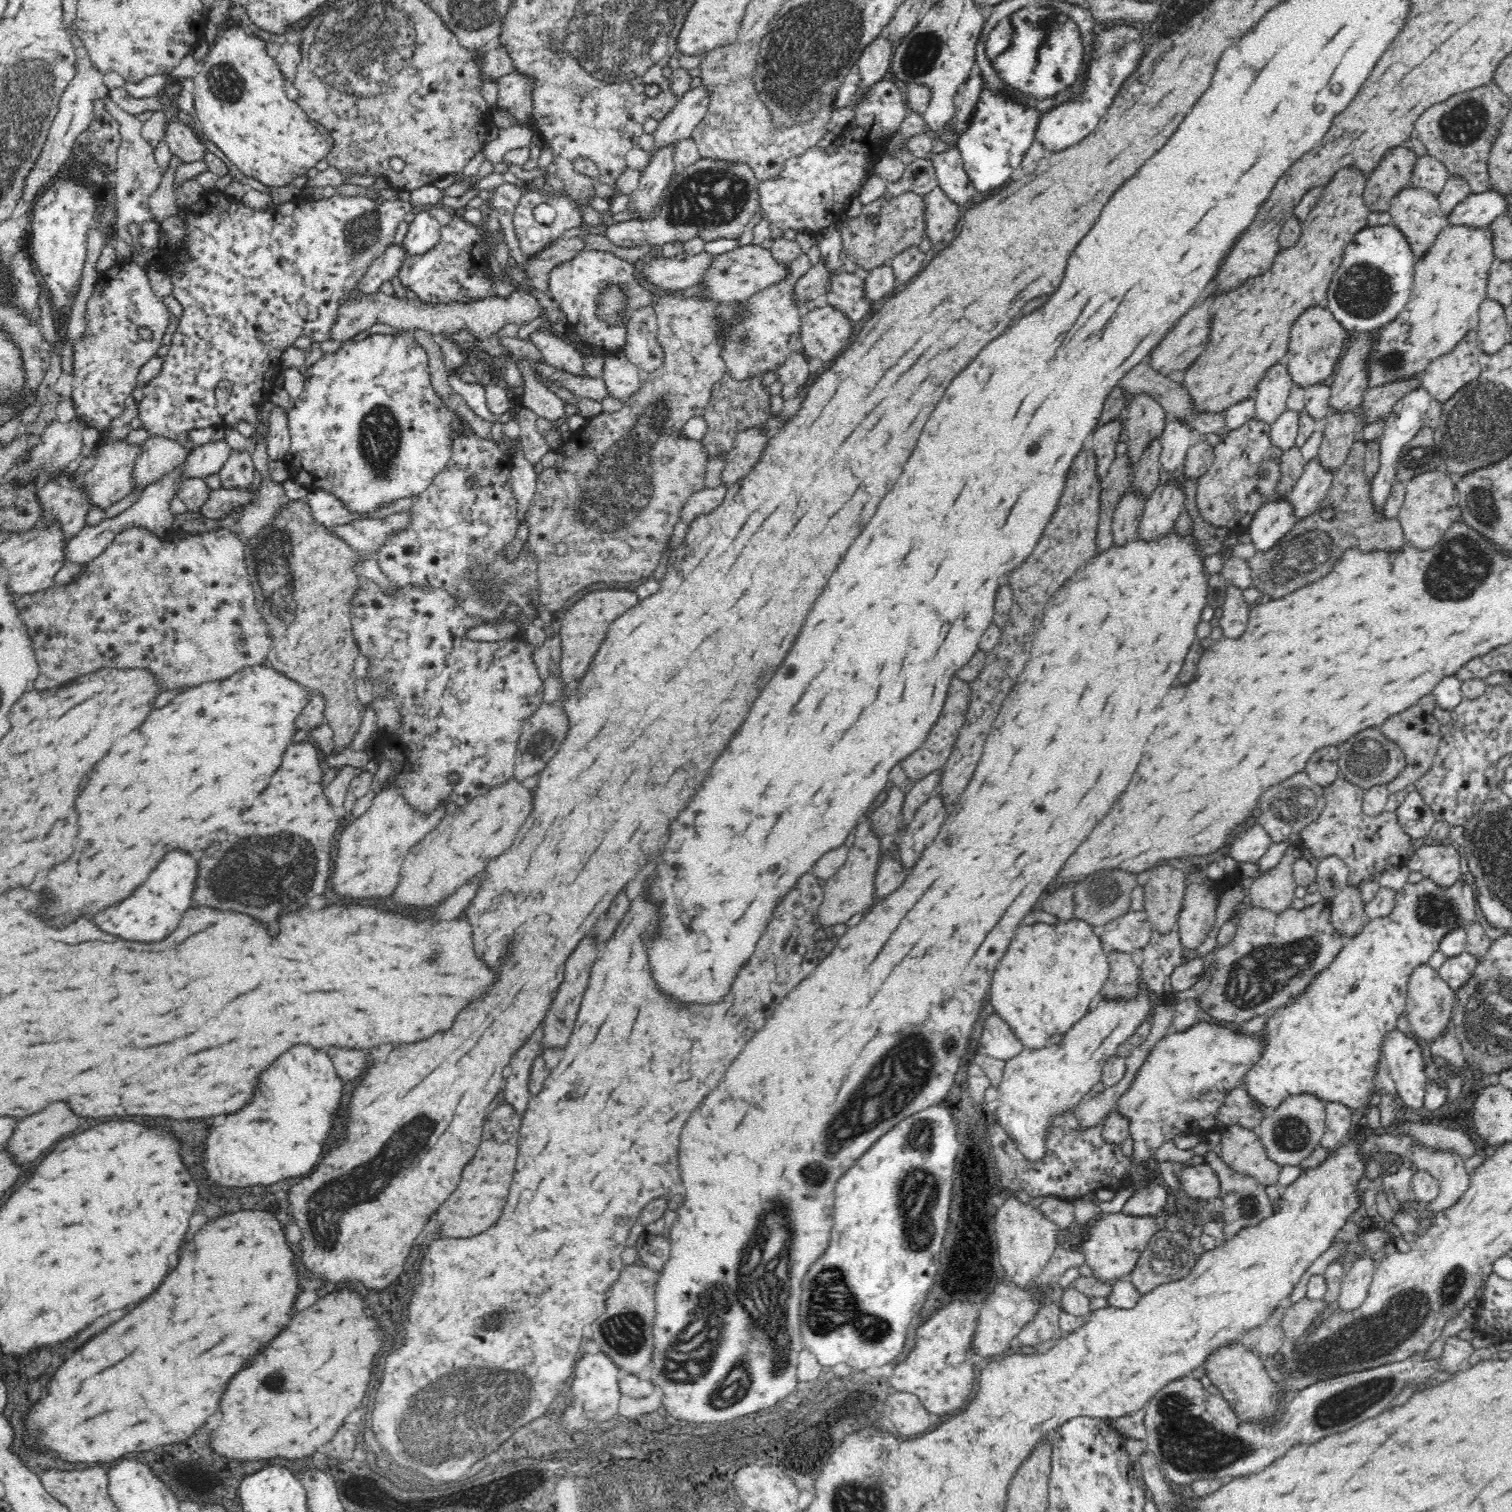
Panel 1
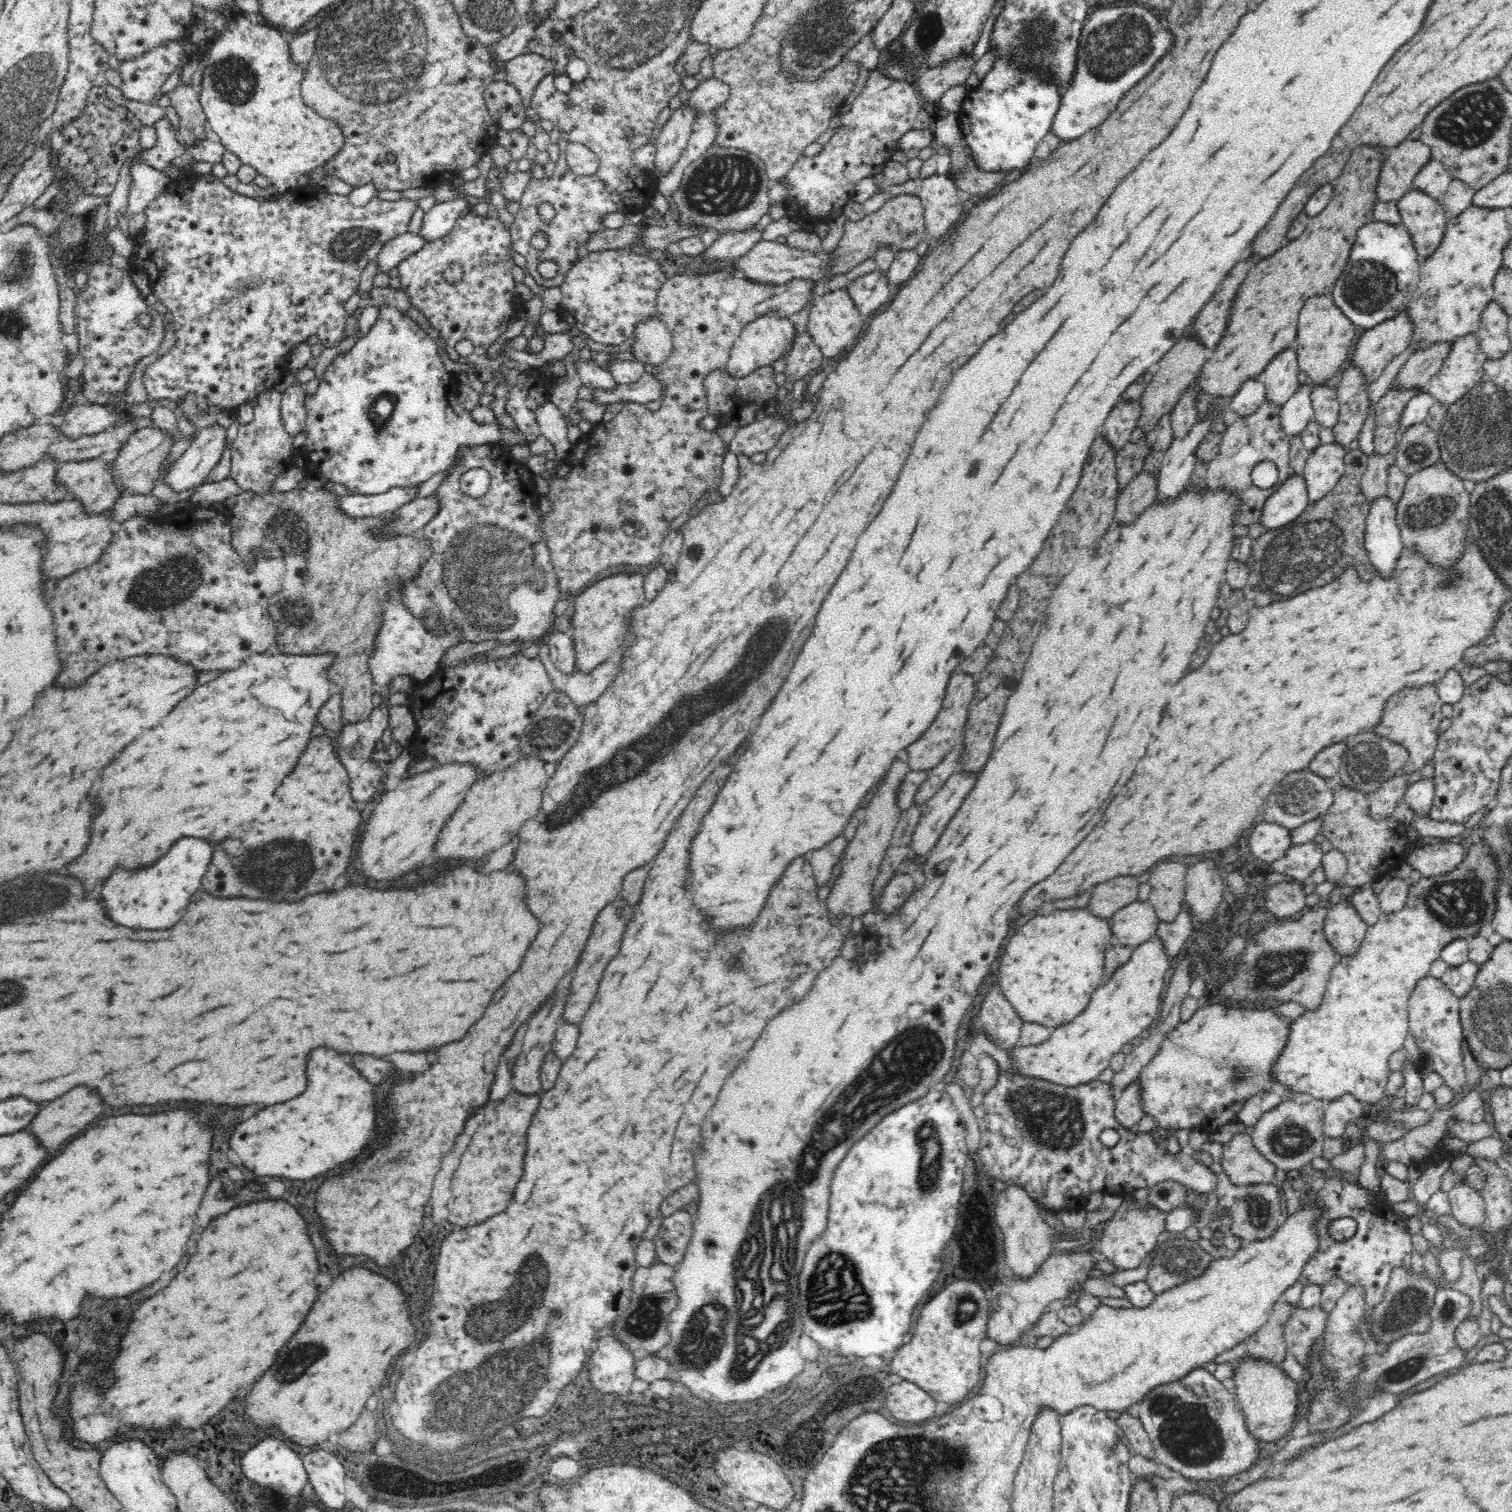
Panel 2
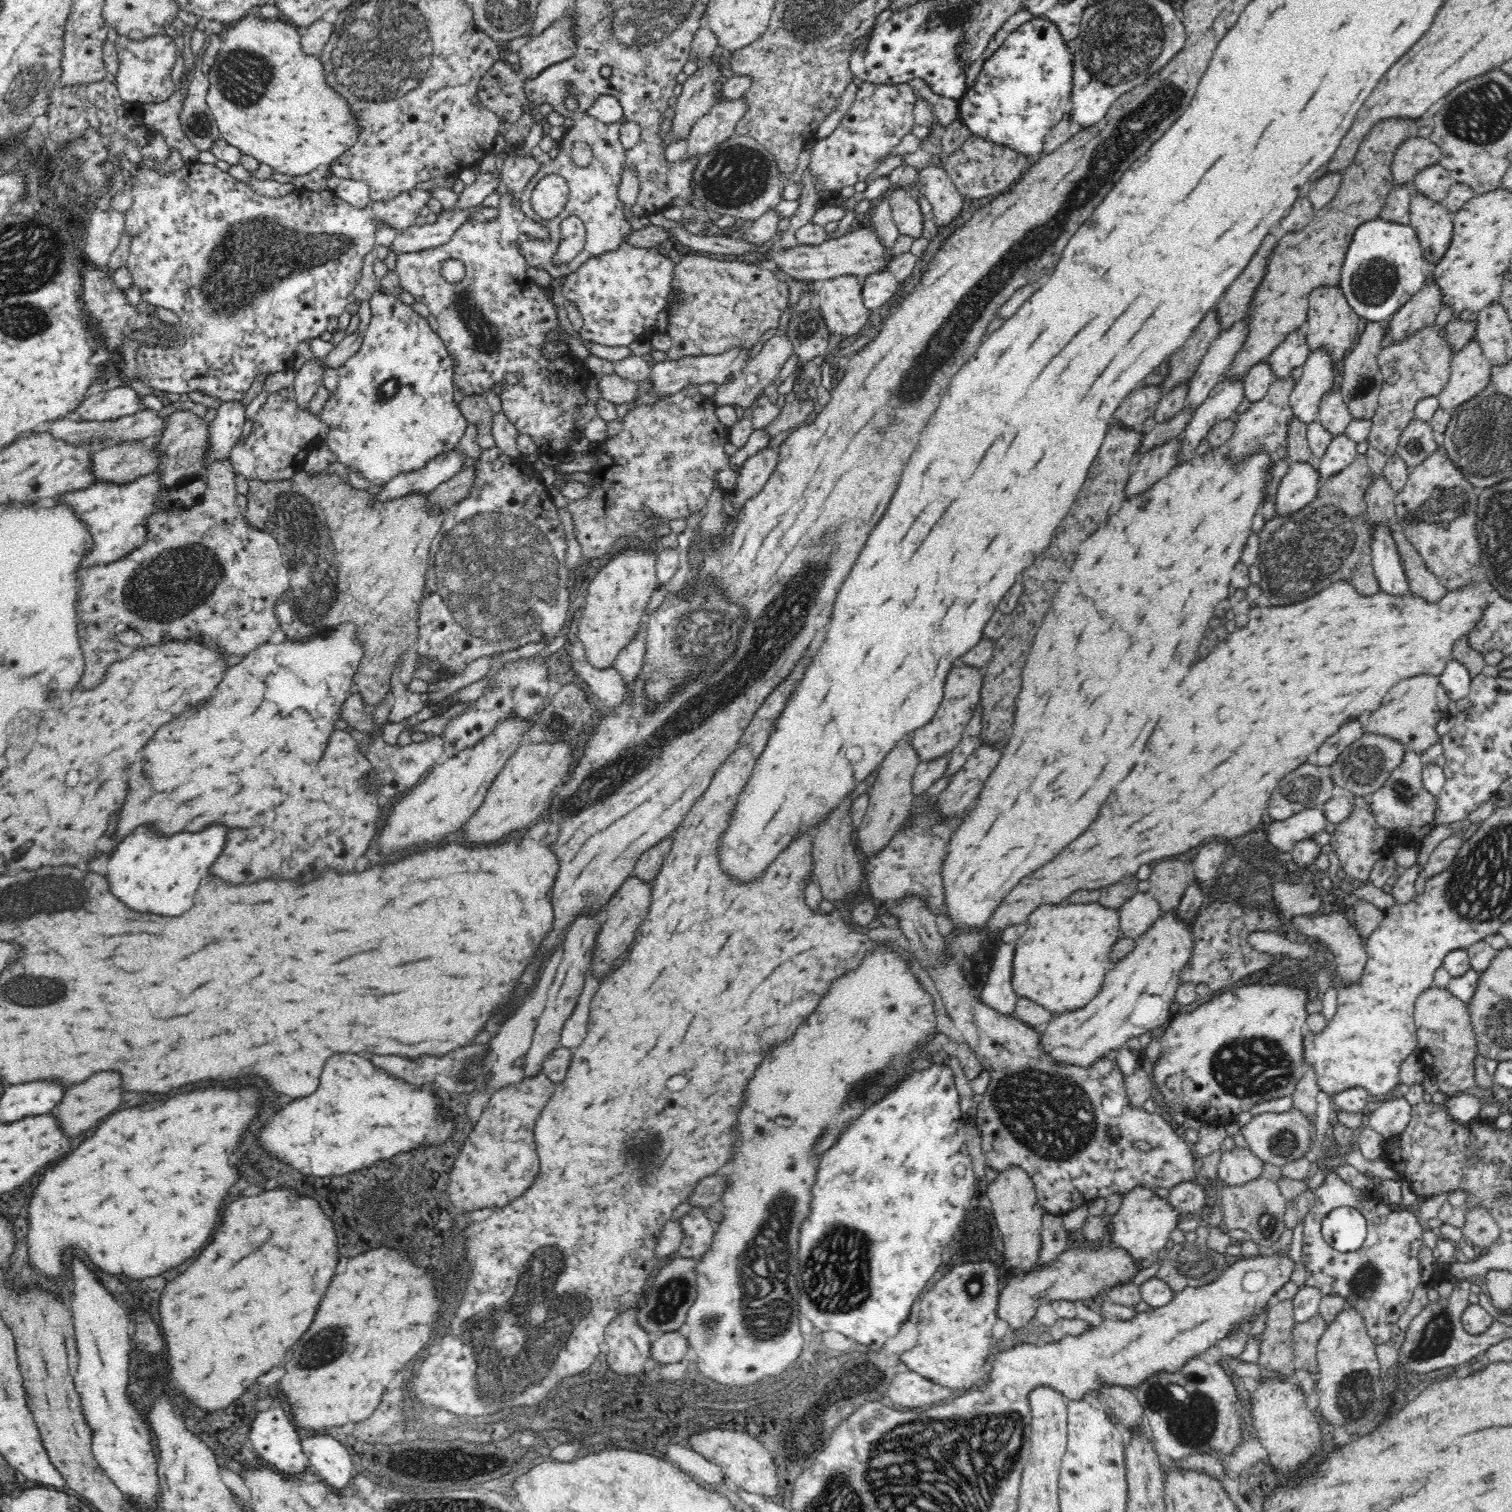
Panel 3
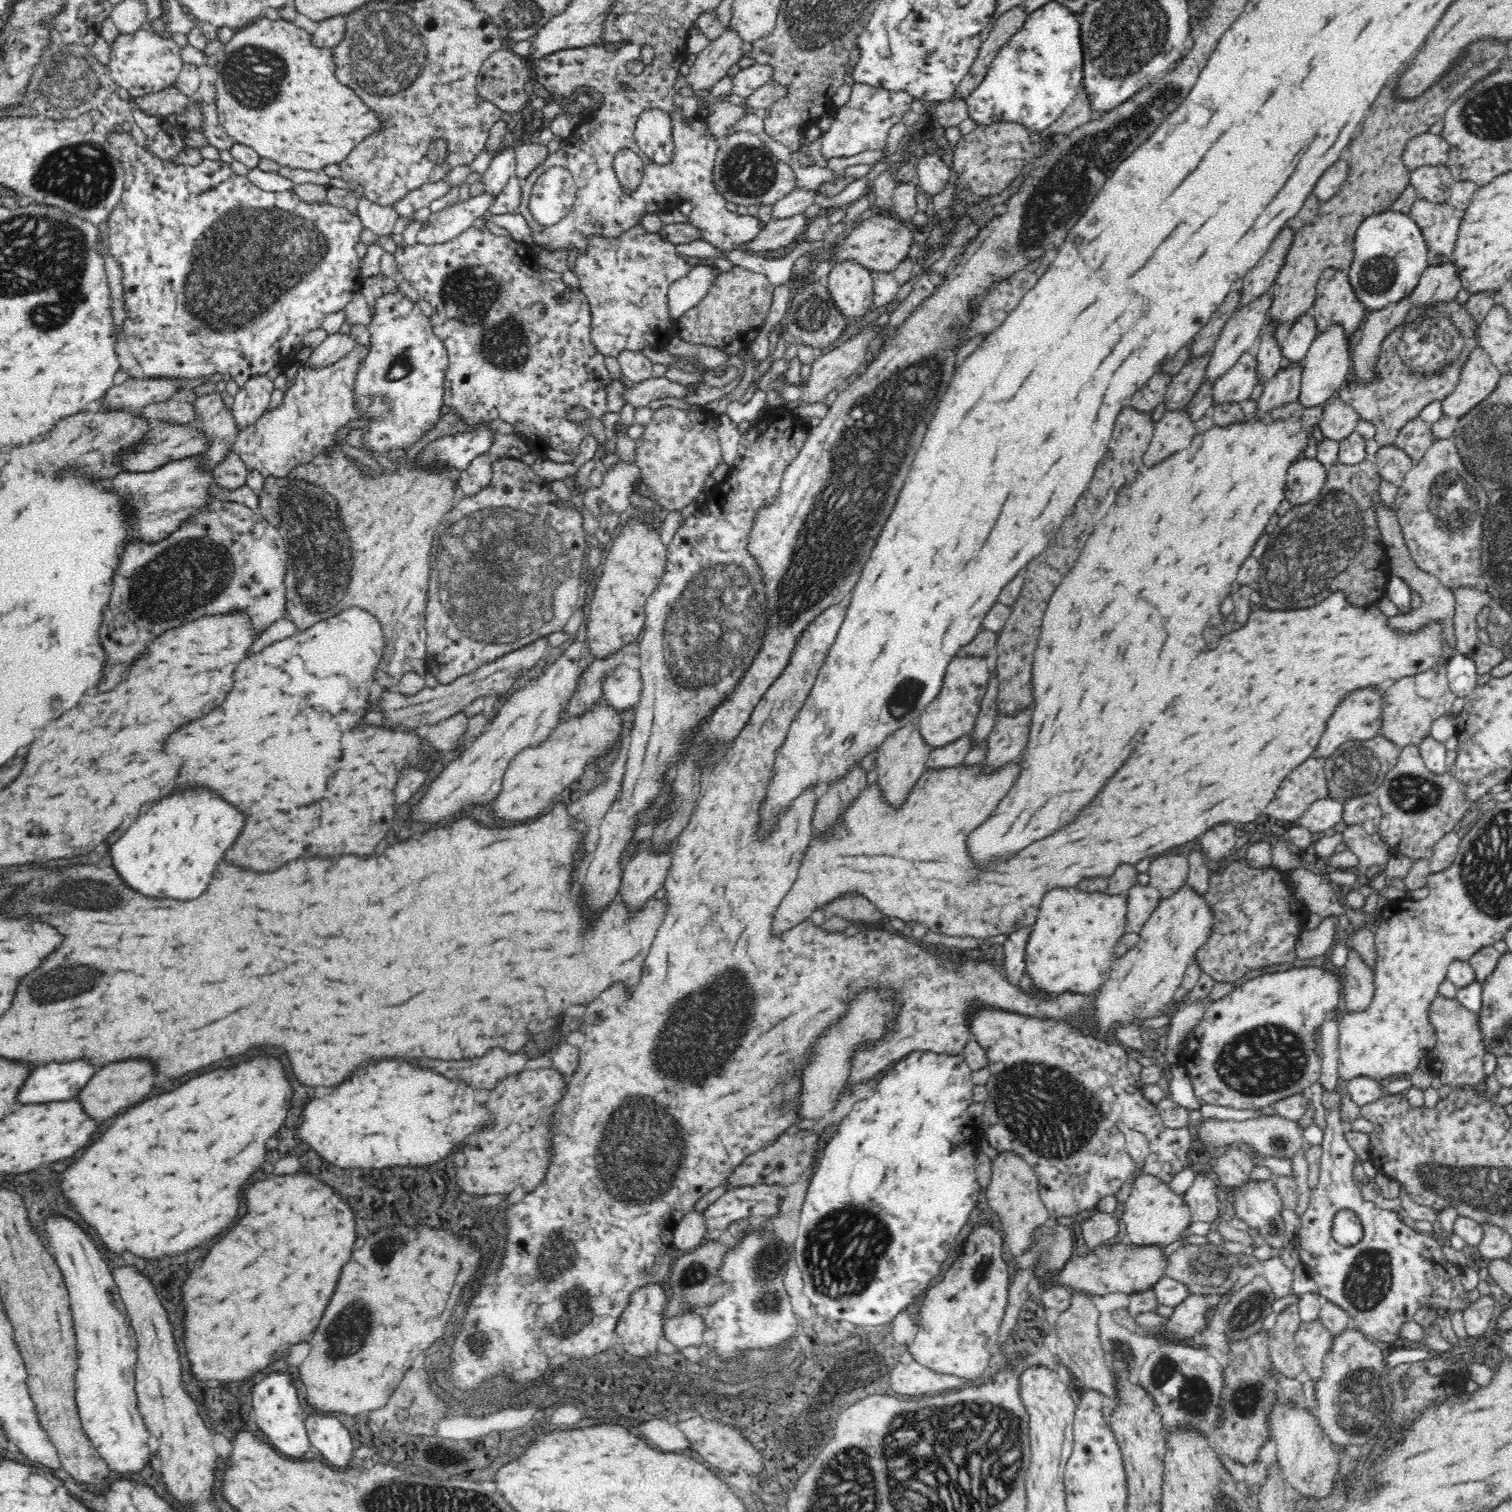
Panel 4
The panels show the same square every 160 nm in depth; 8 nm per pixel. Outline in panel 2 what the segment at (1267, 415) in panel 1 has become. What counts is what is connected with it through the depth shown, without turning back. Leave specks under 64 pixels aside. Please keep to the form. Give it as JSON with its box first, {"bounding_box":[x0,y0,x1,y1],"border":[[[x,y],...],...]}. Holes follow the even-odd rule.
{"bounding_box":[1258,347,1299,408],"border":[[[1293,347],[1278,354],[1263,373],[1258,376],[1264,383],[1264,400],[1268,405],[1280,408],[1299,387],[1298,384],[1298,362]]]}

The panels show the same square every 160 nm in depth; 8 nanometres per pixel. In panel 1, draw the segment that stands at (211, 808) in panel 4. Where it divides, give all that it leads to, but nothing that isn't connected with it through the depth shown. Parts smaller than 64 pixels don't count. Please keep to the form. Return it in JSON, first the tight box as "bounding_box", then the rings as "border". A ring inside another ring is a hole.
{"bounding_box":[94,850,198,942],"border":[[[172,850],[164,856],[164,860],[156,866],[150,878],[124,902],[110,906],[108,910],[96,914],[94,922],[100,930],[108,934],[116,934],[130,942],[160,942],[170,936],[182,914],[192,906],[192,890],[198,874],[196,860],[180,850]]]}

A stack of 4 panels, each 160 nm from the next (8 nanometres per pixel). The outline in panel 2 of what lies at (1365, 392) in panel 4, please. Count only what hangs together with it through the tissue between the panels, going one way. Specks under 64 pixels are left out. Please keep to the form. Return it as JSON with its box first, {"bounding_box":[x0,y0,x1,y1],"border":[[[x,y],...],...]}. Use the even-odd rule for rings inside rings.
{"bounding_box":[1373,389,1424,454],"border":[[[1406,389],[1389,392],[1380,398],[1376,408],[1376,430],[1373,437],[1373,450],[1378,454],[1388,454],[1396,446],[1399,421],[1406,402],[1424,389]]]}

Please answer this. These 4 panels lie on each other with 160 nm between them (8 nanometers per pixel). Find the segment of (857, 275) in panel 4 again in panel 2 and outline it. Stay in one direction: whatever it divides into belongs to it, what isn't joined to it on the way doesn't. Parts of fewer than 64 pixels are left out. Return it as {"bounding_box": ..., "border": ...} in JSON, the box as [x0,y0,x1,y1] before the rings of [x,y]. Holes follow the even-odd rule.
{"bounding_box":[807,289,864,358],"border":[[[842,289],[824,294],[814,301],[814,305],[810,308],[807,328],[812,341],[821,351],[823,358],[830,358],[839,355],[846,347],[856,345],[858,334],[862,330],[862,321],[864,321],[864,318],[855,308],[848,292]]]}

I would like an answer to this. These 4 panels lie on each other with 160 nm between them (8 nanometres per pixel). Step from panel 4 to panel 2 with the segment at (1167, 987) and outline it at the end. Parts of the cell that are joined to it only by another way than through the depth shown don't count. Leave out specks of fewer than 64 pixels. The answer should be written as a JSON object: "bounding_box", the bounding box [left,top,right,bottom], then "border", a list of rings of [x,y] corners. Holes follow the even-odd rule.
{"bounding_box":[1008,936,1174,1087],"border":[[[1156,936],[1135,947],[1129,961],[1114,972],[1110,977],[1110,982],[1102,984],[1096,992],[1092,993],[1088,1006],[1076,1018],[1068,1024],[1053,1029],[1048,1042],[1036,1046],[1016,1046],[1010,1050],[1008,1075],[1034,1077],[1034,1079],[1048,1081],[1054,1085],[1062,1085],[1062,1087],[1077,1087],[1093,1082],[1109,1067],[1111,1058],[1120,1053],[1122,1046],[1129,1044],[1158,1018],[1164,976],[1166,976],[1166,970],[1172,969],[1173,965],[1174,963],[1168,962],[1168,957],[1164,953],[1162,940]]]}

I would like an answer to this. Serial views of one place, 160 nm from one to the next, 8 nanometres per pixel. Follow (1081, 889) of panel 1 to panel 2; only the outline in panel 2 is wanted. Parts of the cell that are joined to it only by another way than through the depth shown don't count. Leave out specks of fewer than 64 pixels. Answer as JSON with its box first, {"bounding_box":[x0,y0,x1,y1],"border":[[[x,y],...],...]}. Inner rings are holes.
{"bounding_box":[1088,875,1138,920],"border":[[[1128,875],[1128,877],[1118,876],[1094,886],[1095,890],[1088,904],[1090,913],[1098,918],[1108,920],[1121,908],[1137,901],[1137,887],[1135,887],[1135,884],[1131,886],[1134,880],[1138,880],[1138,877],[1132,875]]]}

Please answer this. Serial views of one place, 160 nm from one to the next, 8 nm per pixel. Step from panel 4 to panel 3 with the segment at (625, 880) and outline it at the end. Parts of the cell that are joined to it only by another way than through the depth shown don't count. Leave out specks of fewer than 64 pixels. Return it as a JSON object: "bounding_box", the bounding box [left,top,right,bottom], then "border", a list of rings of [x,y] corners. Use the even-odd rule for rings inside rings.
{"bounding_box":[592,878,650,978],"border":[[[630,878],[628,882],[624,882],[624,886],[612,896],[610,904],[606,906],[606,920],[600,928],[598,938],[596,938],[596,950],[594,950],[594,960],[592,960],[594,976],[598,976],[598,978],[606,976],[608,970],[618,960],[618,956],[632,944],[638,924],[648,914],[648,906],[650,906],[650,884],[646,884],[638,878]]]}

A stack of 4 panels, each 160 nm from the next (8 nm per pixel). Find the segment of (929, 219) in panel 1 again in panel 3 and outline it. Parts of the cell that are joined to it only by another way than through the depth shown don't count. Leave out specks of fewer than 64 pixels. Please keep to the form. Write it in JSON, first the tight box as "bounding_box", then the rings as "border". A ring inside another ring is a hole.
{"bounding_box":[917,163,964,228],"border":[[[932,163],[917,176],[920,193],[931,204],[932,223],[936,228],[949,225],[960,214],[964,197],[942,165]]]}

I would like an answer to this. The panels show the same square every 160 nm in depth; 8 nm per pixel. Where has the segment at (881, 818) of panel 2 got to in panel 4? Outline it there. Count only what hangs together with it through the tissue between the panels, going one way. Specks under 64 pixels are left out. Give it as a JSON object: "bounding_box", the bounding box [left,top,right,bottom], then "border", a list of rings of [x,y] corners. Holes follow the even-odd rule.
{"bounding_box":[878,724,933,806],"border":[[[908,724],[906,728],[900,728],[898,732],[892,734],[892,738],[888,738],[880,750],[878,750],[878,784],[880,784],[880,790],[886,798],[888,804],[892,806],[902,806],[912,790],[912,786],[916,784],[916,780],[922,776],[924,772],[924,764],[928,760],[928,754],[930,754],[933,748],[924,742],[918,726],[914,724]]]}

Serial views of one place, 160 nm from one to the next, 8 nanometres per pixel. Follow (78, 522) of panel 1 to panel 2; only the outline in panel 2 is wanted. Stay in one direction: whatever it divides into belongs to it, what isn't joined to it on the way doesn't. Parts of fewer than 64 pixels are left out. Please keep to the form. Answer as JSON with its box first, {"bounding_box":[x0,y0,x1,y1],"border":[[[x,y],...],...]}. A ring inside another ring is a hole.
{"bounding_box":[54,459,120,514],"border":[[[97,459],[62,463],[54,481],[64,486],[67,498],[80,501],[88,514],[105,512],[120,497],[108,471],[108,463]]]}

